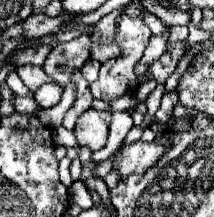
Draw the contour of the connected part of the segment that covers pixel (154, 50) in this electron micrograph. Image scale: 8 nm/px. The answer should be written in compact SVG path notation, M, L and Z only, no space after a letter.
M169 34L164 36L154 36L150 38L149 44L144 51L144 55L135 67L135 74L140 80L144 80L147 68L166 51L166 42Z

